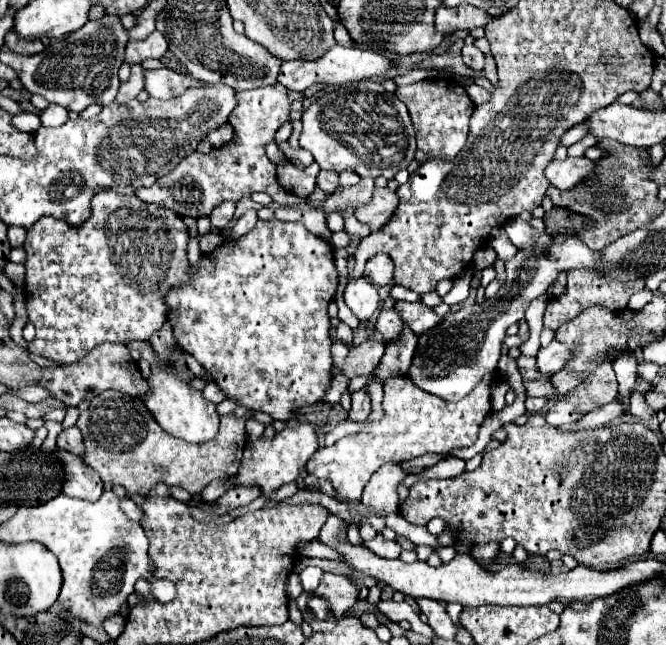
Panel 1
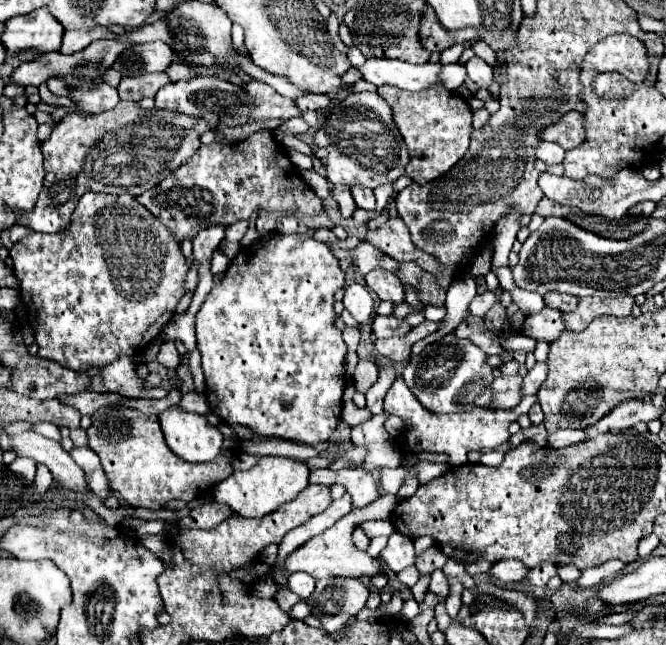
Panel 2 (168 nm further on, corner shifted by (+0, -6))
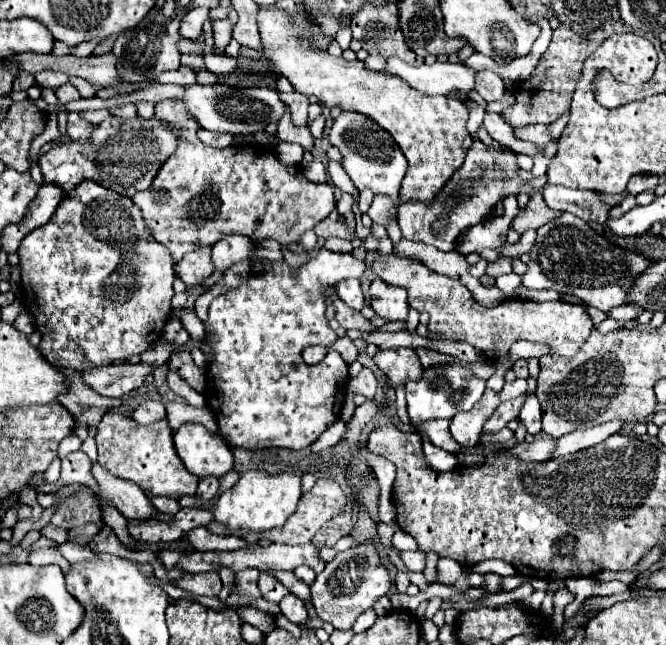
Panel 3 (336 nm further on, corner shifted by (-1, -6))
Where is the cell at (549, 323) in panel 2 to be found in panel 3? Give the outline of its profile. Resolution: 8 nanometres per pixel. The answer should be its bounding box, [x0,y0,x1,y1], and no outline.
[370,255,592,359]

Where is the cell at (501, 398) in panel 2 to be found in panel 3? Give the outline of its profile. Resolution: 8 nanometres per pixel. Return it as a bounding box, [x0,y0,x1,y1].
[450,389,500,447]

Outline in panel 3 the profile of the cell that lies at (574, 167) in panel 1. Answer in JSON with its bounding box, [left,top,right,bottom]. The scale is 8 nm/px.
[542,183,614,223]

